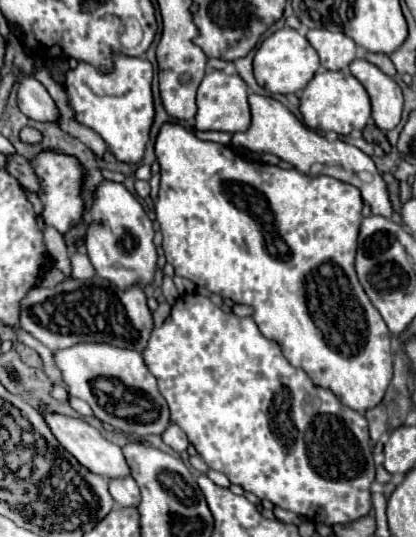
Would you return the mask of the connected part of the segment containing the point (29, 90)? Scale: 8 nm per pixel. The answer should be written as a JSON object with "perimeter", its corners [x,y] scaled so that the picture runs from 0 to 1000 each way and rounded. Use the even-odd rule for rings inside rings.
{"perimeter":[[[41,134],[41,194],[46,205],[75,220],[75,223],[94,223],[94,227],[132,227],[137,223],[137,197],[123,186],[118,171],[108,168],[108,160],[79,142],[79,138],[55,138]]]}

